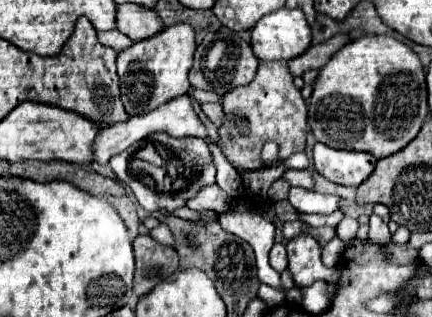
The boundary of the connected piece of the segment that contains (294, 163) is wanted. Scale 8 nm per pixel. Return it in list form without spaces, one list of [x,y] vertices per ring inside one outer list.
[[[295,153],[293,157],[283,159],[283,163],[285,163],[289,169],[307,169],[307,167],[309,167],[309,159],[307,159],[305,153]]]

